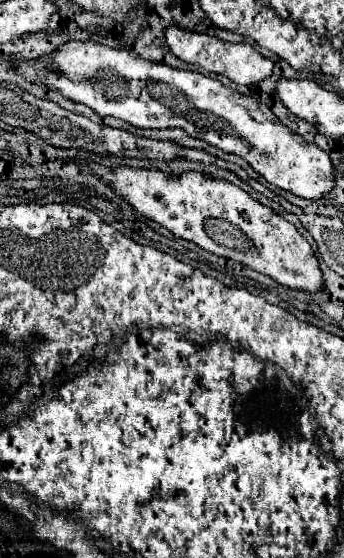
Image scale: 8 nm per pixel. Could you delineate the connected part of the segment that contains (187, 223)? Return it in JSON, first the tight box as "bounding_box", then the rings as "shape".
{"bounding_box":[89,163,323,293],"shape":[[[91,163],[89,167],[99,175],[99,179],[111,183],[113,191],[131,203],[141,215],[151,217],[155,223],[167,227],[173,235],[193,241],[213,255],[243,263],[245,267],[251,267],[289,289],[307,293],[317,293],[323,289],[323,273],[309,241],[295,229],[295,225],[285,221],[271,207],[251,199],[243,189],[195,171],[173,179],[155,169],[139,171],[119,167],[109,171],[97,163]]]}

